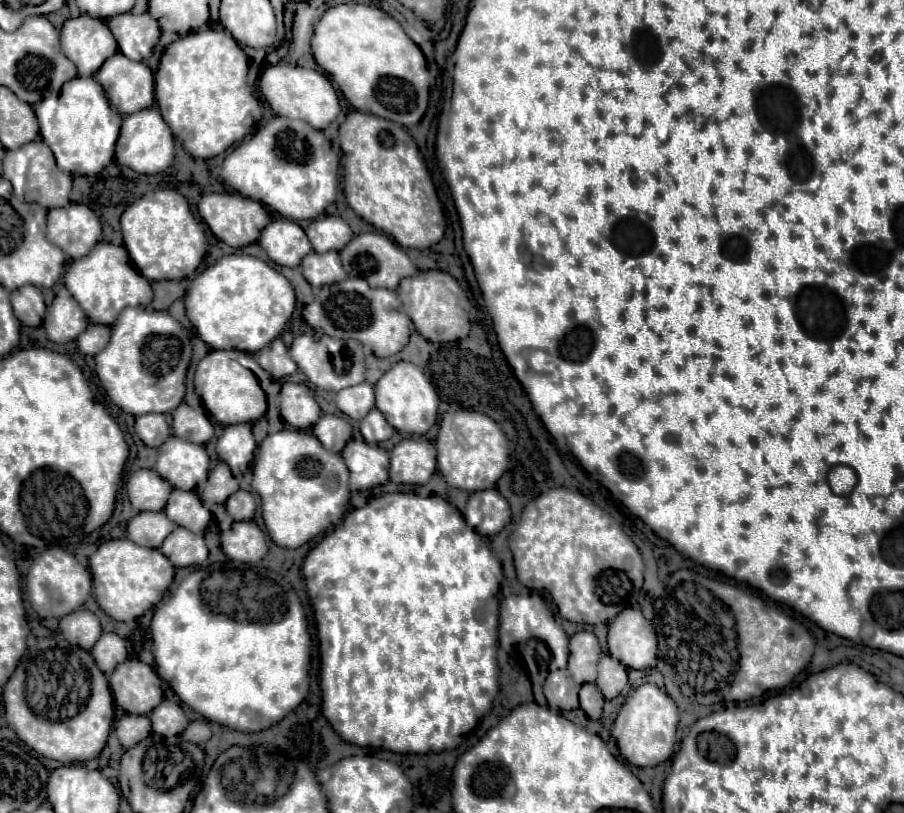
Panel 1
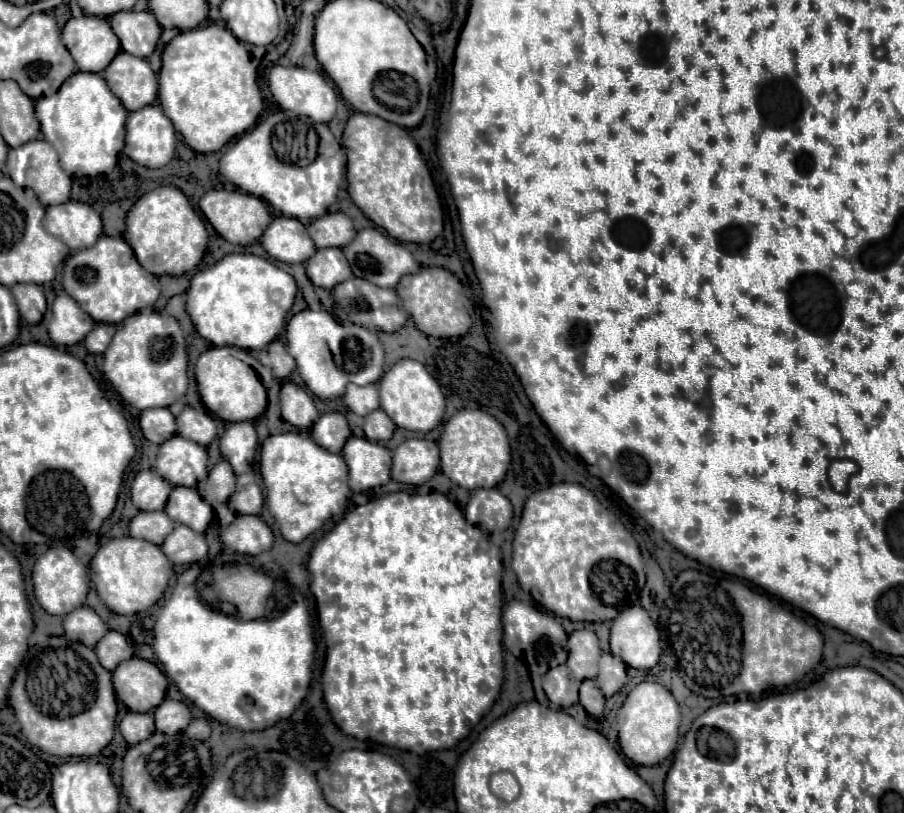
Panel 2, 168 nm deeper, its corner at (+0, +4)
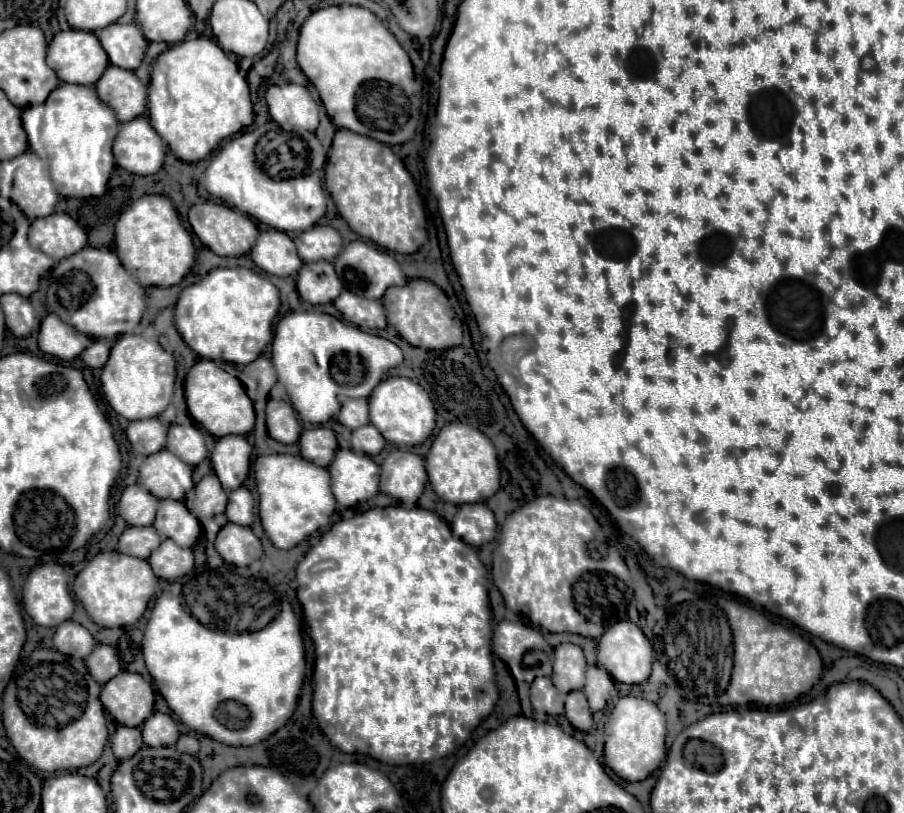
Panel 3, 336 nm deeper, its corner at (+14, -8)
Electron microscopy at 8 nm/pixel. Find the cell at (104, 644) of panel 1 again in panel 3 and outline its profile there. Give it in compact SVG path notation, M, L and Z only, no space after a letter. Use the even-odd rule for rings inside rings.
M97 644L97 648L91 652L91 656L85 660L89 674L99 682L105 684L109 682L113 676L117 676L121 672L121 660L115 648L105 646L105 644Z

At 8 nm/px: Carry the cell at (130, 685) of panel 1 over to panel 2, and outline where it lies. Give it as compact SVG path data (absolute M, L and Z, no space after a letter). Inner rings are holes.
M131 658L115 668L113 686L117 698L131 712L151 712L165 698L167 678L153 662Z

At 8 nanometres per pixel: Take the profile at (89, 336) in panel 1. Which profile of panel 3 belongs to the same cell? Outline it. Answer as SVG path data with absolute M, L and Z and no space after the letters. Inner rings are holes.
M95 340L81 358L91 368L103 368L105 360L109 360L109 348L113 348L113 340Z

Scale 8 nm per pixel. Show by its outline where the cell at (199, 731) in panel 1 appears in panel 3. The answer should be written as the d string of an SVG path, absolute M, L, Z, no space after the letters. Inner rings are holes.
M183 734L179 740L177 740L177 750L179 752L189 752L189 754L197 754L199 752L199 740L195 736L189 736L189 734Z

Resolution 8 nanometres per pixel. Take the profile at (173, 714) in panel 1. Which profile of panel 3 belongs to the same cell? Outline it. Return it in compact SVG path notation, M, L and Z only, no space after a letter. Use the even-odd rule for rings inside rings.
M155 712L149 720L145 720L141 730L143 730L145 744L149 744L153 748L173 746L179 738L179 730L177 730L175 720L169 714L161 714L161 712Z

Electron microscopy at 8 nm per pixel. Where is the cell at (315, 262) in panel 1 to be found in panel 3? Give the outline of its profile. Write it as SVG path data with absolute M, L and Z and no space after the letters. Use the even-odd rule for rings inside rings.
M321 260L313 264L303 264L297 274L297 290L301 300L305 302L325 304L333 302L341 294L343 284L341 280L337 280L333 264Z

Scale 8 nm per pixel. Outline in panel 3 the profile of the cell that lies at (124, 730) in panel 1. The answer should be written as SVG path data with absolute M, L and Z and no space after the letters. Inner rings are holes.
M117 726L115 734L111 738L111 748L113 748L113 754L119 760L125 760L125 758L133 756L135 752L139 752L141 746L143 746L143 740L141 740L141 730L139 728Z

